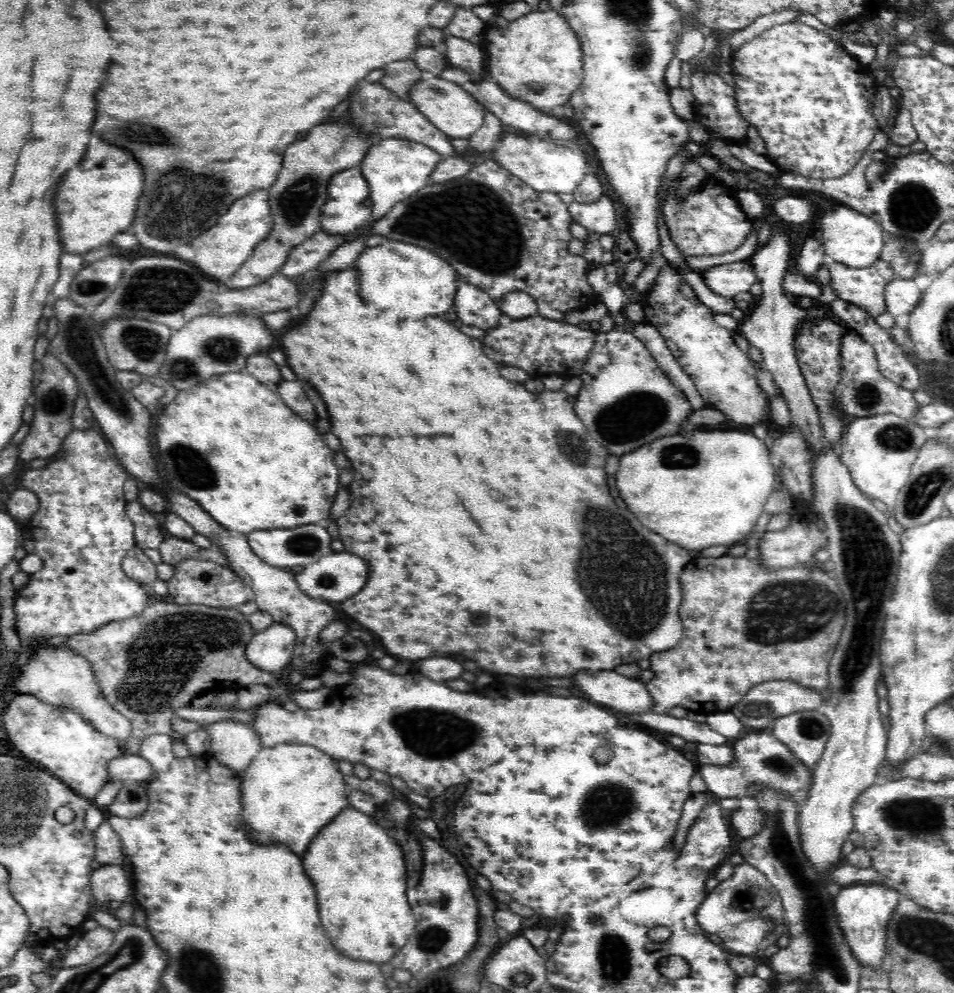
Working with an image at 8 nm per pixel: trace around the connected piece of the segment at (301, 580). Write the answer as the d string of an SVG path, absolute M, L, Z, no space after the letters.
M346 550L342 552L333 551L332 554L322 556L320 560L305 566L300 574L295 573L295 578L300 590L312 598L340 602L350 598L366 586L368 571L369 566L365 558L350 554Z

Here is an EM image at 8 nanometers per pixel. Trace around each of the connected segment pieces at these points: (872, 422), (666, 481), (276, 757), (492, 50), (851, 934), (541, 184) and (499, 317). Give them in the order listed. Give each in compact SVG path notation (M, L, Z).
M890 413L856 417L843 432L837 446L841 462L865 495L872 499L878 498L887 506L885 518L893 517L897 496L909 480L918 452L927 444L927 433L926 428L913 420Z
M701 427L682 432L676 436L663 436L648 444L624 454L620 457L620 472L616 476L620 496L626 502L630 512L638 516L638 520L670 542L690 548L702 550L714 545L734 545L742 543L744 536L754 528L756 521L764 513L767 498L775 490L777 477L769 442L757 438L751 428L747 430L712 430L719 427Z
M281 744L264 747L254 760L242 771L242 806L246 828L258 842L280 842L296 854L304 854L314 836L348 807L348 791L344 775L336 767L336 759L310 745Z
M534 9L504 24L504 28L488 32L488 50L484 38L484 52L488 52L486 77L496 78L507 94L528 102L540 113L560 114L584 78L582 46L568 19L558 11Z
M857 882L843 886L834 900L840 927L852 953L863 966L875 969L886 958L886 926L904 896L892 885Z
M504 133L492 151L494 160L498 161L500 166L534 190L558 193L566 199L571 197L574 190L578 188L578 184L582 182L582 178L589 173L590 166L580 148L574 150L574 148L558 146L554 140L550 139L542 140L532 136Z
M466 280L459 283L452 312L456 312L456 316L462 320L460 324L478 326L484 331L507 321L495 299Z

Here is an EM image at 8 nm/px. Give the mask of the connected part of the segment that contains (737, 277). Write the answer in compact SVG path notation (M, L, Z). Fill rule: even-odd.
M750 261L713 266L700 271L700 274L710 289L725 297L750 291L757 280L756 271Z

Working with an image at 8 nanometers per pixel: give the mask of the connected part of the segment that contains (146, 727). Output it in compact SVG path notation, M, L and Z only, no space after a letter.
M152 600L142 614L109 622L91 633L75 634L68 637L64 645L90 662L96 682L108 703L131 723L131 734L124 742L125 752L138 755L142 741L151 734L170 735L172 739L184 741L184 735L178 734L171 727L173 710L190 704L199 693L225 688L234 690L250 684L272 686L276 682L274 674L256 667L246 657L246 645L254 633L252 625L246 621L246 615L238 608L203 604L179 605Z

